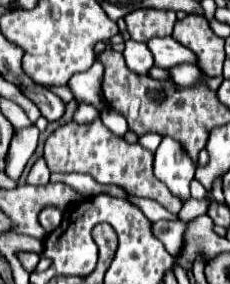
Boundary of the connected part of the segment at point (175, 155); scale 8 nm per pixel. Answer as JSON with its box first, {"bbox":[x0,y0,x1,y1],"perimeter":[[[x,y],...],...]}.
{"bbox":[154,138,196,200],"perimeter":[[[162,138],[154,154],[154,176],[164,182],[176,196],[188,200],[188,184],[194,178],[196,164],[184,150],[186,148],[180,146],[180,142],[176,142],[174,138]]]}

